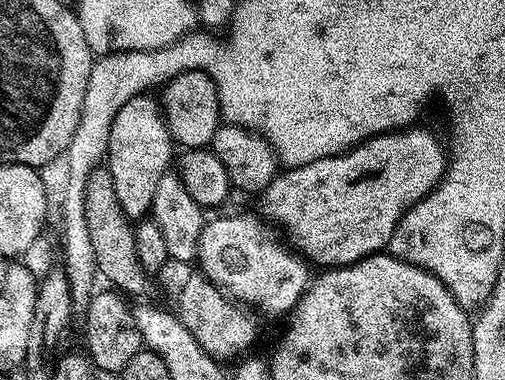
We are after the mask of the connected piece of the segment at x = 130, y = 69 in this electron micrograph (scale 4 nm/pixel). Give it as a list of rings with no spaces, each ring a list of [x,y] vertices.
[[[134,49],[127,53],[105,53],[93,60],[90,79],[86,83],[86,99],[82,99],[82,115],[78,119],[78,127],[68,144],[72,149],[72,153],[69,154],[69,161],[72,161],[72,181],[68,190],[68,200],[65,201],[65,206],[60,210],[60,217],[64,219],[64,262],[62,262],[62,268],[70,284],[76,281],[76,277],[80,277],[80,281],[84,281],[84,277],[92,277],[94,246],[90,243],[90,231],[86,231],[84,192],[90,171],[99,168],[105,160],[108,140],[110,139],[110,123],[114,123],[114,115],[118,115],[118,111],[122,111],[122,107],[126,107],[126,103],[130,99],[147,94],[152,91],[148,89],[154,88],[155,85],[160,87],[165,84],[166,78],[150,69],[148,52],[149,50],[146,49]]]

